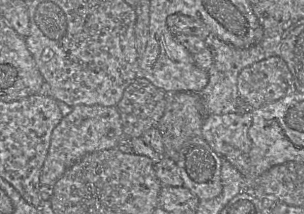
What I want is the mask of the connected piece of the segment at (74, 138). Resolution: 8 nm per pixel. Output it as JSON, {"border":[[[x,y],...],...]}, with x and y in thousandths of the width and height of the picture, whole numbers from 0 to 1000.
{"border":[[[243,495],[171,617],[158,720],[135,794],[132,860],[178,874],[257,748],[313,706],[382,692],[405,636],[398,542],[382,495]]]}

